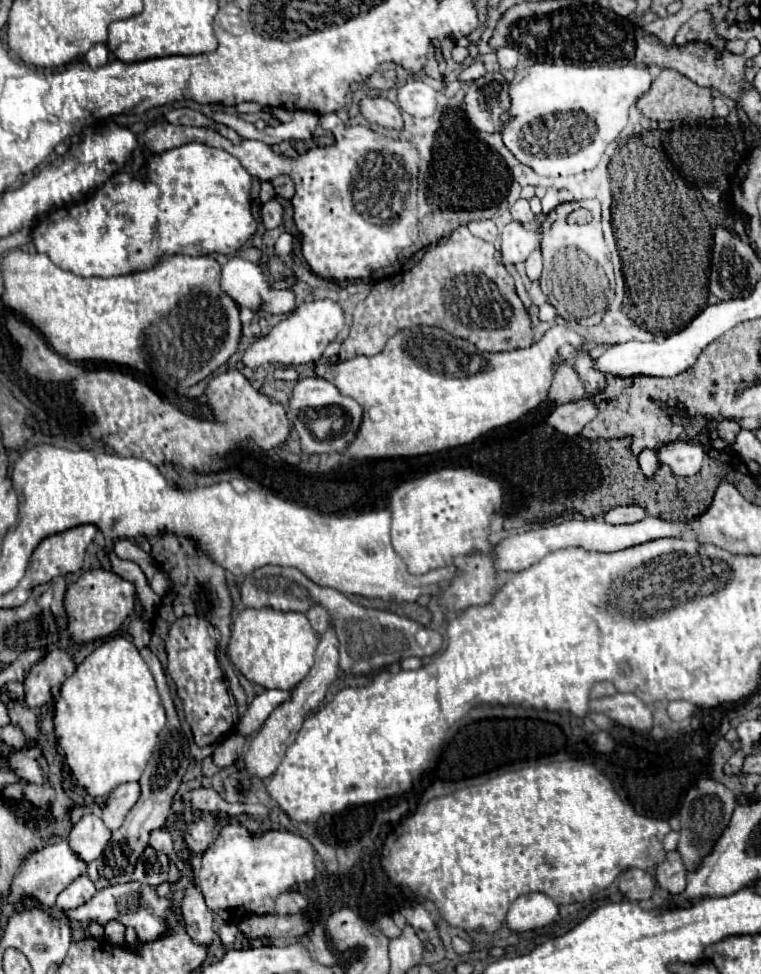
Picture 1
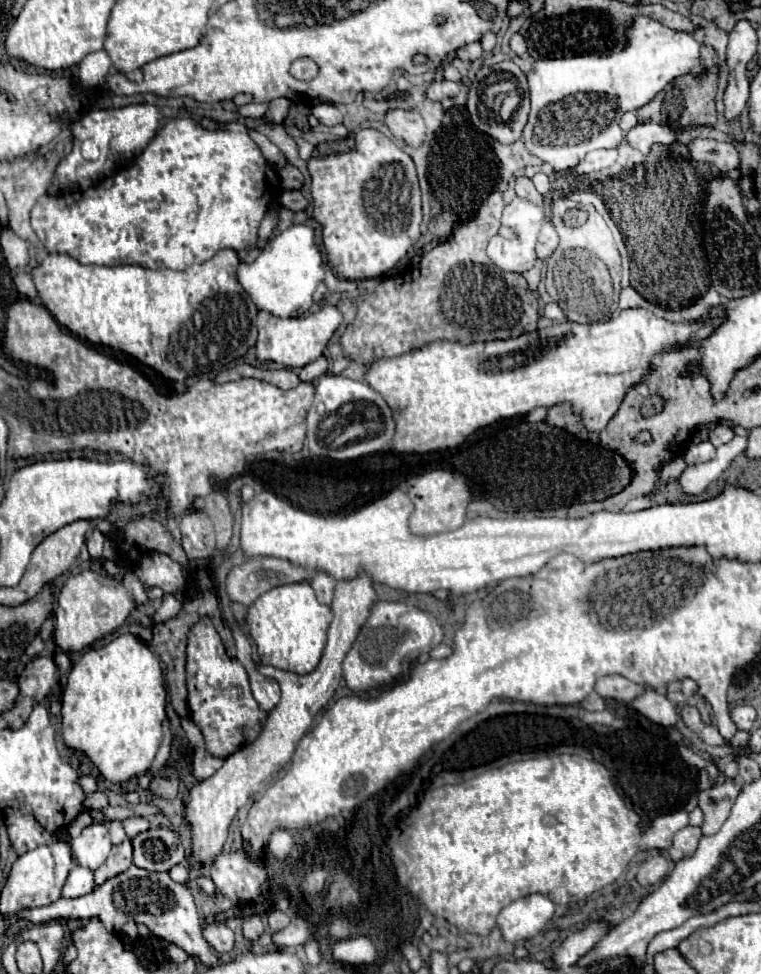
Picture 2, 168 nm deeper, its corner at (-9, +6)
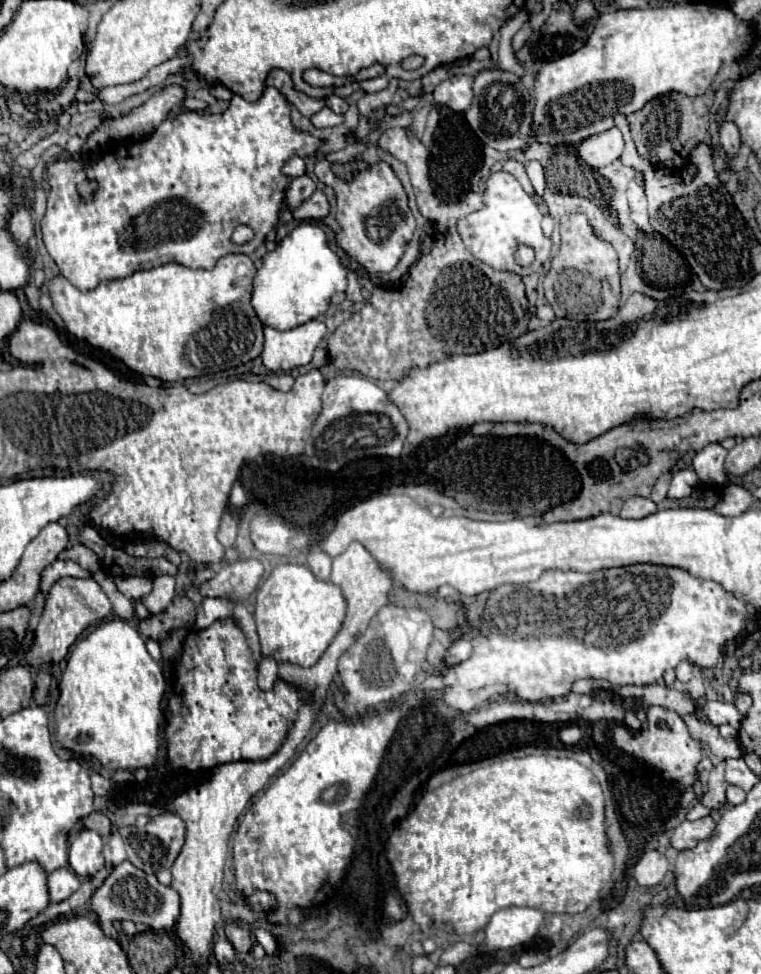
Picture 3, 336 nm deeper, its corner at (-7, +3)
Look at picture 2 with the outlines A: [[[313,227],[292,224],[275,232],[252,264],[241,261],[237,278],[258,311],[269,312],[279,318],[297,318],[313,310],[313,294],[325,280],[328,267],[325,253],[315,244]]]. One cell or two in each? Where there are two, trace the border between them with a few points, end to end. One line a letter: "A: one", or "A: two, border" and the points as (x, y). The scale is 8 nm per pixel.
A: one

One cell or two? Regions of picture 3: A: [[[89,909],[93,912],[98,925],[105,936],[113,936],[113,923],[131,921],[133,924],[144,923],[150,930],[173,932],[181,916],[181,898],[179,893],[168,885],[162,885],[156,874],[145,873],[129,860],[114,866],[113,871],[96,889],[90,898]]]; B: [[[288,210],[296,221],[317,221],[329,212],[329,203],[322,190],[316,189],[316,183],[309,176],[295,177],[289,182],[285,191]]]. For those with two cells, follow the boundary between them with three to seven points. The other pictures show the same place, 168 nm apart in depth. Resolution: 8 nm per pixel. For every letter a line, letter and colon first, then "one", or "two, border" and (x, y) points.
A: one
B: two, border (316, 190), (303, 201), (291, 210)

